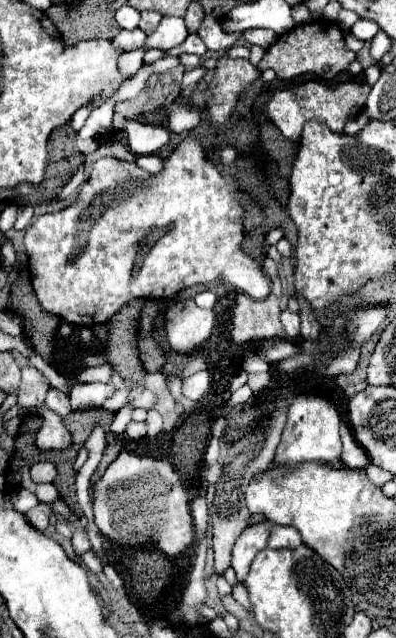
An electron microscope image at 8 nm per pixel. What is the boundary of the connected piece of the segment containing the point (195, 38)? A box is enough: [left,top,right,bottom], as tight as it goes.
[169,35,207,55]

